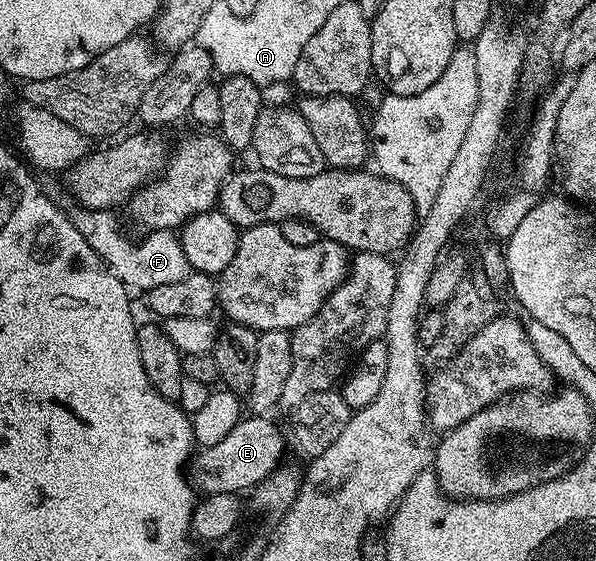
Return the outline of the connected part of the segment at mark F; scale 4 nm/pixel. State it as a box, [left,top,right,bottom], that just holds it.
[70,209,193,293]

